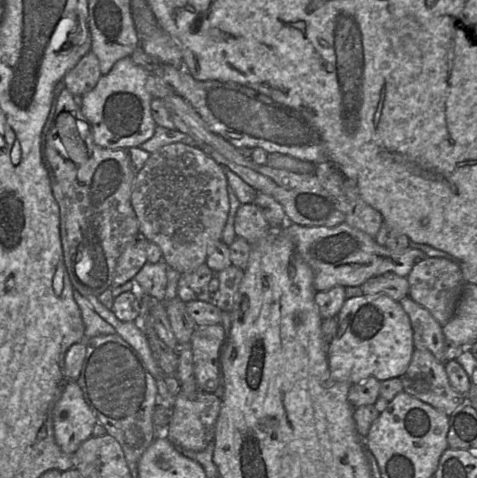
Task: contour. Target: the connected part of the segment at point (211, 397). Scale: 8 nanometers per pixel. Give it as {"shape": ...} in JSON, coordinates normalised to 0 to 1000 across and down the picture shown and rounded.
{"shape":[[[417,816],[409,835],[396,835],[382,818],[369,828],[361,872],[350,895],[350,918],[367,933],[403,944],[423,944],[451,914],[453,881],[463,835],[449,822]]]}

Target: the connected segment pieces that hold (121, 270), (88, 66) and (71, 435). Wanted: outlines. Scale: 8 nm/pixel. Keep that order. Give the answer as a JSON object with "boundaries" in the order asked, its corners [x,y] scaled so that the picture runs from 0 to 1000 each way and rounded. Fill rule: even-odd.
{"boundaries":[[[[289,485],[270,506],[245,544],[233,600],[252,598],[279,584],[308,548],[310,502],[302,490]]],[[[189,107],[134,159],[132,172],[153,199],[174,201],[199,184],[212,159],[208,126]]],[[[138,797],[111,856],[113,914],[138,950],[155,950],[168,931],[193,912],[205,881],[180,843],[159,797]]]]}

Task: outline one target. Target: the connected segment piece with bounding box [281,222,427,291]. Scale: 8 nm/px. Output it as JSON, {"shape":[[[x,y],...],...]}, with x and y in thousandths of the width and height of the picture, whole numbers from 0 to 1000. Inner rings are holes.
{"shape":[[[602,464],[589,485],[612,498],[625,529],[654,561],[662,609],[688,609],[702,598],[757,598],[774,582],[811,569],[853,579],[874,550],[895,540],[885,525],[868,519],[826,525],[803,517],[784,496],[725,467],[702,475],[642,475]]]}

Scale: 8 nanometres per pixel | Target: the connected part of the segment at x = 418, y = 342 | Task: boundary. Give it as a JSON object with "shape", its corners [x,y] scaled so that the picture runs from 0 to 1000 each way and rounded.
{"shape":[[[857,619],[836,630],[843,644],[857,661],[870,730],[899,732],[918,755],[939,757],[931,743],[933,705],[927,684],[904,655],[872,634]]]}

